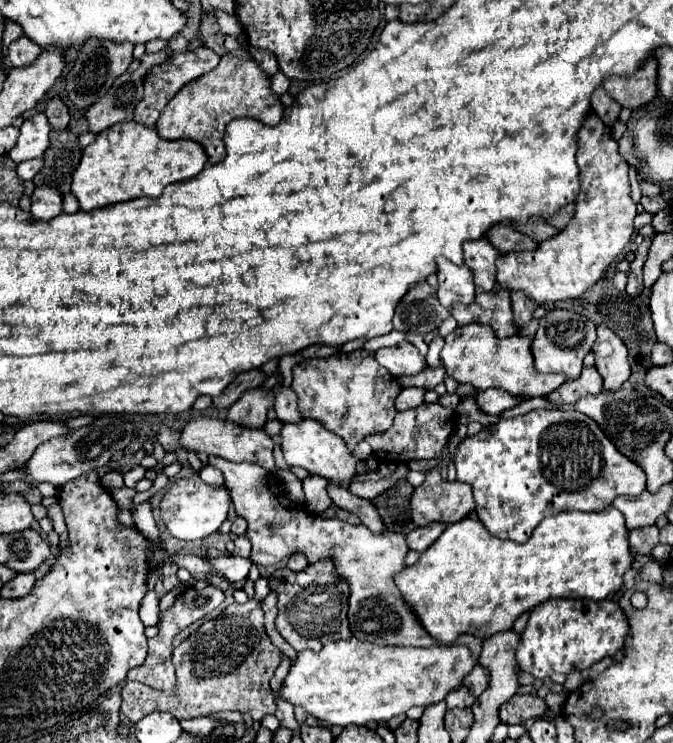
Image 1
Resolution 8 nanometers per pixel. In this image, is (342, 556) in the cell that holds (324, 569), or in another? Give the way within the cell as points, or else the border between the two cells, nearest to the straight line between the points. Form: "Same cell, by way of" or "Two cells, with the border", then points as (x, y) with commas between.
Two cells, with the border (310, 565), (323, 558), (333, 559), (337, 572), (343, 578), (346, 578), (350, 588), (348, 621), (352, 637)

